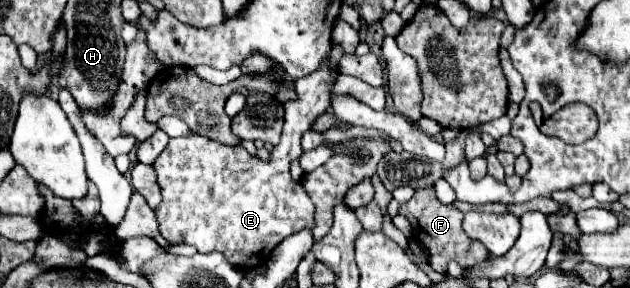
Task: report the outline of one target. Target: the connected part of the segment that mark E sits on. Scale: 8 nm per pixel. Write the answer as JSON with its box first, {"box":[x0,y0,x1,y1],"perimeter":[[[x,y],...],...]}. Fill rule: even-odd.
{"box":[154,43,344,269],"perimeter":[[[332,43],[328,59],[316,69],[314,73],[296,79],[296,99],[284,103],[286,121],[282,129],[282,139],[274,147],[270,161],[262,161],[254,155],[248,155],[248,151],[242,145],[228,147],[218,141],[212,141],[204,135],[198,135],[190,131],[186,137],[174,137],[170,139],[168,147],[160,153],[160,157],[154,161],[154,169],[158,173],[158,185],[162,189],[162,203],[156,207],[156,219],[160,225],[160,233],[166,241],[172,245],[194,245],[200,253],[212,253],[220,251],[232,265],[240,269],[258,269],[268,259],[270,251],[288,235],[298,233],[304,227],[314,227],[314,203],[310,201],[304,187],[292,179],[290,175],[290,161],[298,159],[302,155],[300,149],[300,137],[304,131],[308,131],[314,121],[326,111],[332,97],[332,85],[334,77],[338,75],[338,61],[342,59],[344,49],[340,43]]]}

